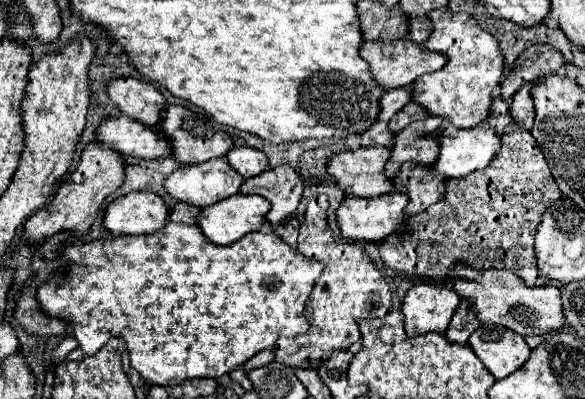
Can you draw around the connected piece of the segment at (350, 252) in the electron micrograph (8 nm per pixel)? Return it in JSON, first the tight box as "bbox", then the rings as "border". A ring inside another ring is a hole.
{"bbox":[273,196,391,370],"border":[[[313,196],[309,200],[305,220],[299,228],[297,250],[313,260],[323,262],[321,278],[315,282],[315,288],[305,306],[305,318],[309,320],[309,332],[305,336],[281,338],[273,346],[273,354],[279,362],[291,368],[317,370],[325,358],[331,356],[335,348],[347,350],[359,336],[359,320],[383,318],[391,308],[391,288],[383,278],[381,270],[369,260],[369,256],[355,246],[353,240],[335,238],[327,224],[327,196]]]}

